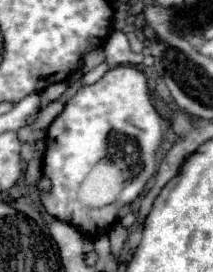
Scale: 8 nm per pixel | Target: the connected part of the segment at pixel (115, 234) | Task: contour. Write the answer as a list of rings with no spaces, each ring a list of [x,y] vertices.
[[[117,223],[111,229],[111,232],[108,233],[108,237],[110,238],[111,251],[114,254],[119,254],[122,250],[125,238],[128,236],[127,230],[129,230],[129,228],[125,228],[120,223]]]

